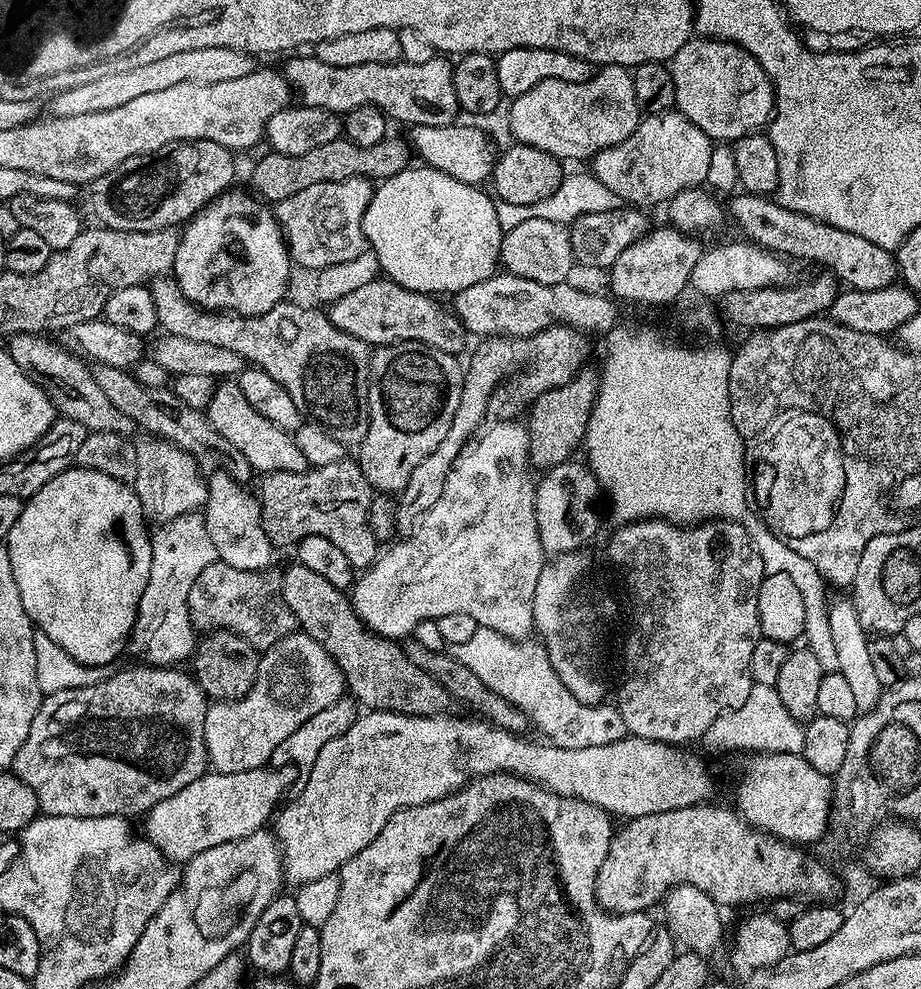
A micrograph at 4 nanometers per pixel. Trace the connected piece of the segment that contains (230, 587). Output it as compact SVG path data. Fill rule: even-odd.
M219 562L206 566L206 570L202 570L202 574L198 574L198 582L194 582L194 586L190 586L188 613L192 627L200 634L217 632L218 629L225 628L228 632L238 634L246 642L250 642L250 646L254 646L258 650L270 649L279 640L291 636L298 628L296 619L280 593L279 583L275 579L272 581L270 577L268 572L234 570L234 566L226 566Z

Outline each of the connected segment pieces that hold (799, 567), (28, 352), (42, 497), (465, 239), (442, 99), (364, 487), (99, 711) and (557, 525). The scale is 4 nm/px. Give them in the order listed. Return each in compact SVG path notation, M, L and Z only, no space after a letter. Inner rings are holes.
M757 523L754 530L754 543L756 552L762 558L762 566L767 574L786 574L794 581L794 586L798 586L798 594L802 594L802 603L806 606L806 626L804 627L803 639L806 647L818 657L818 662L826 670L835 670L838 666L838 654L834 650L834 642L830 638L830 622L828 621L828 604L824 600L824 588L826 581L820 572L802 558L802 554L794 554L786 542L782 542L775 536L766 525Z
M19 332L7 337L6 347L20 369L43 381L44 392L63 419L82 422L89 432L113 432L131 437L137 431L135 422L110 402L102 386L98 386L95 371L77 353L52 340L55 339L44 334Z
M67 468L24 501L22 514L18 514L18 522L14 522L6 541L22 606L38 631L50 642L58 642L79 664L103 668L125 655L138 602L150 578L152 540L147 526L135 487L89 468Z
M409 166L403 168L398 174L394 174L389 180L383 181L373 191L372 201L364 215L364 238L370 245L370 250L378 258L380 263L380 271L387 279L392 280L396 284L401 284L404 288L409 288L415 292L427 292L429 294L441 294L440 292L448 292L447 294L455 294L466 290L466 286L474 286L474 282L482 282L487 276L493 275L494 269L500 264L500 241L502 239L502 229L498 222L498 210L496 209L496 200L493 199L484 188L467 184L459 181L458 178L451 177L450 174L444 173L440 169L429 166L421 166L415 168Z
M292 54L282 65L282 71L294 85L295 95L299 103L306 107L321 107L337 114L343 114L354 110L354 106L378 106L393 121L401 120L406 126L418 127L442 126L457 123L460 103L458 94L454 94L453 65L447 64L443 55L437 54L430 58L430 62L406 62L403 58L394 64L382 62L366 62L366 66L326 66L315 54Z
M345 458L330 466L307 467L302 472L269 472L263 477L258 491L262 526L266 530L266 538L277 549L295 546L307 536L330 538L346 558L350 558L353 569L367 570L378 559L378 542L372 536L368 525L370 518L370 502L374 489L366 482L366 474L362 474L359 463L355 459Z
M136 666L140 668L124 668L121 672L113 671L104 680L94 682L94 686L82 686L78 690L58 690L47 693L40 701L38 714L34 714L34 722L30 722L30 734L26 734L26 742L18 750L11 771L30 790L34 790L34 798L38 798L40 812L46 816L73 816L74 818L98 818L99 816L123 816L132 818L135 812L147 814L151 808L158 806L170 794L178 794L185 786L190 786L209 771L208 751L206 750L206 710L209 699L200 688L195 675L176 666Z
M573 458L562 462L558 466L547 469L543 473L544 477L539 477L536 485L536 521L538 522L538 538L545 553L563 554L566 552L579 552L585 546L587 540L592 540L596 536L596 531L600 528L600 500L602 504L602 489L597 482L592 469L587 463Z

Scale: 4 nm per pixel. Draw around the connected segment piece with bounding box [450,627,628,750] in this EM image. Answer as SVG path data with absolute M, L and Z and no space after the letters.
M477 627L467 642L450 649L462 666L467 666L483 685L494 690L506 702L518 706L533 725L545 732L557 748L586 750L586 746L606 746L628 735L622 714L611 703L583 704L566 690L562 678L554 670L548 649L535 639L511 640L489 628Z

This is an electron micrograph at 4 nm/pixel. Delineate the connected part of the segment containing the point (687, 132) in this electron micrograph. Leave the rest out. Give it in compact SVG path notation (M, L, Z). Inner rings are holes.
M679 110L653 112L645 115L640 125L620 144L607 148L591 157L590 171L603 182L608 190L614 190L618 198L628 206L645 206L644 204L667 205L669 200L687 188L699 188L705 183L709 169L710 156L714 141L705 132L698 130L690 118L686 118Z

